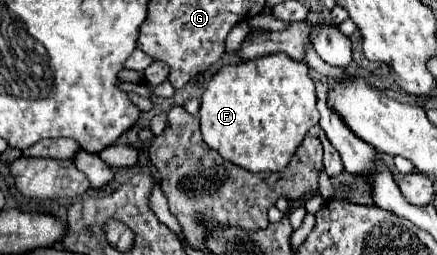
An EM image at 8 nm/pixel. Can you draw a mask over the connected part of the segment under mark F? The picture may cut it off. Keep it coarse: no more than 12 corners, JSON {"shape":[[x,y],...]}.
{"shape":[[270,53],[220,67],[202,139],[282,171],[318,123],[308,65]]}

